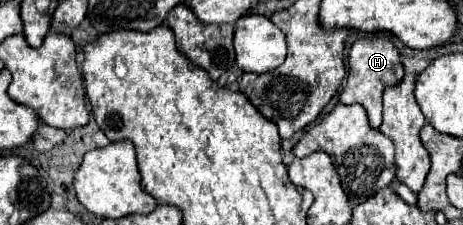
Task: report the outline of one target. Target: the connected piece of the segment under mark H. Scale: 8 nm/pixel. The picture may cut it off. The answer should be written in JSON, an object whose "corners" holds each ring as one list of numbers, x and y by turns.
{"corners":[[358,38,348,54,348,80,340,94,340,104,360,104,368,112,372,128,382,124,382,94,386,86,396,86,404,78,404,68,400,64,400,54,396,46,386,38]]}

